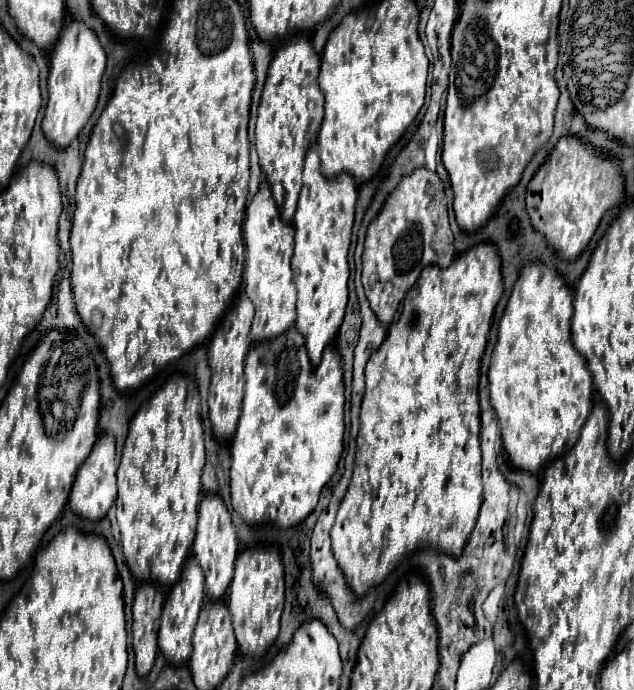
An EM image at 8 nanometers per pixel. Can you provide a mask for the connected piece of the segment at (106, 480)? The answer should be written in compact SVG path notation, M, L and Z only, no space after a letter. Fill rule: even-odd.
M99 435L91 455L85 459L85 463L81 465L79 473L77 473L77 479L75 479L75 485L71 489L71 495L69 495L69 509L79 515L81 519L87 519L87 521L99 521L107 515L109 507L113 505L115 501L115 495L117 495L117 479L115 479L115 473L117 473L117 457L115 457L115 439L111 435Z

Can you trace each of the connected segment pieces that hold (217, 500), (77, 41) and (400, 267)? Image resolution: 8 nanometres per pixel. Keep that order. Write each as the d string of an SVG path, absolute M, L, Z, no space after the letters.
M217 493L205 495L199 505L199 523L197 523L195 543L193 543L193 555L203 569L205 593L211 601L221 601L225 597L225 593L231 585L231 579L233 579L233 567L235 567L237 553L239 553L239 545L237 545L237 537L235 537L235 527L231 523L231 515L229 515L221 495L217 495Z
M73 19L65 25L57 45L49 53L49 103L43 117L43 133L47 141L57 149L67 149L79 131L85 127L87 119L95 111L101 75L105 69L105 51L99 45L97 35L85 23Z
M417 169L411 175L403 177L399 187L389 195L383 211L371 221L367 229L367 239L365 239L365 251L363 251L363 287L365 295L371 303L373 313L381 321L383 327L387 327L403 301L405 293L415 285L419 279L419 273L427 265L439 265L439 267L449 267L449 263L455 259L455 249L453 249L453 233L449 227L447 219L447 199L443 193L443 183L437 177L437 173L429 173L427 169Z

